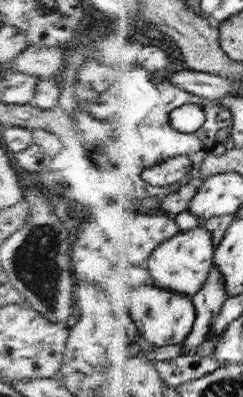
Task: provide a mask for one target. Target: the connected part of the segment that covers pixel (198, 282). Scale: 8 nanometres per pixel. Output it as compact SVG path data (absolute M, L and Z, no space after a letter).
M206 228L181 230L176 237L155 249L142 274L162 289L185 293L193 298L207 284L216 262L217 251L216 239Z

